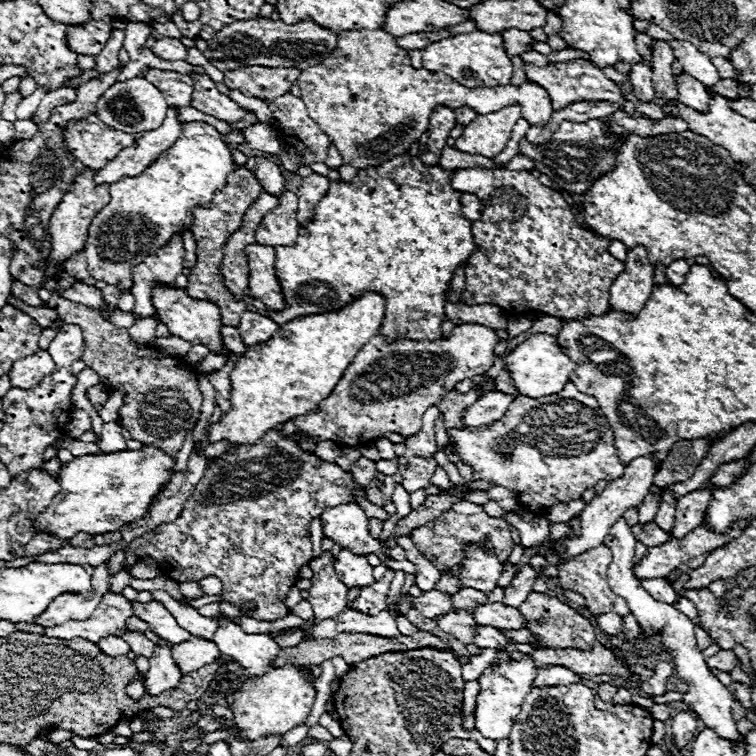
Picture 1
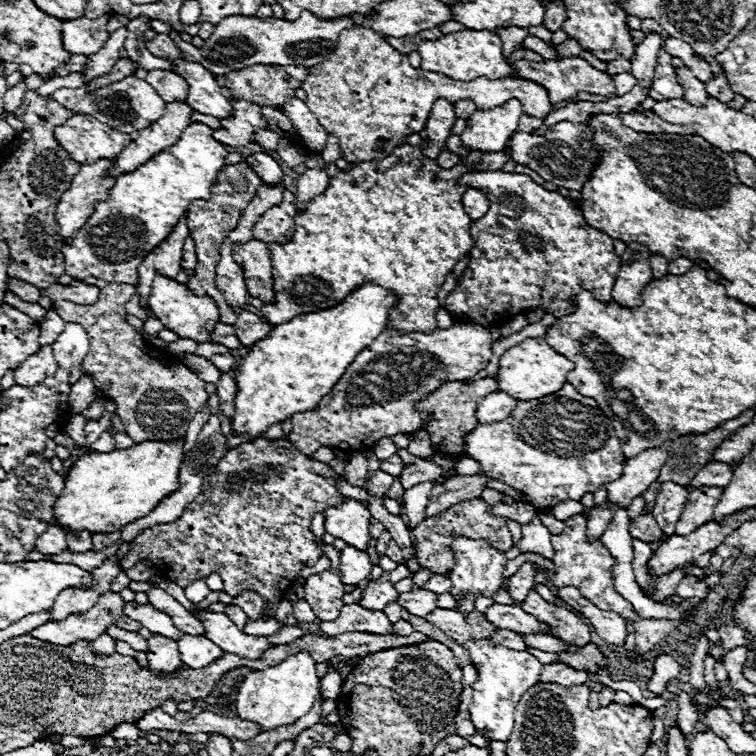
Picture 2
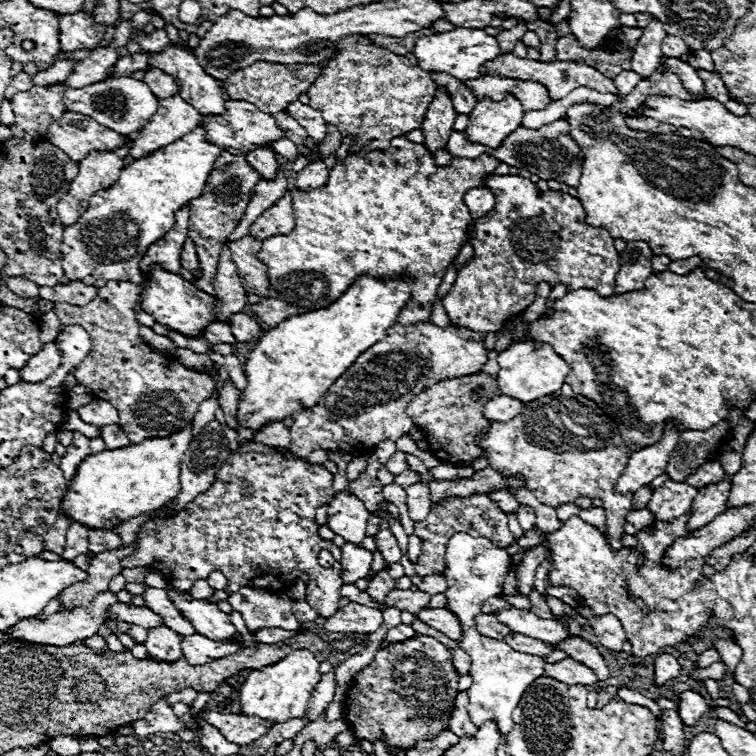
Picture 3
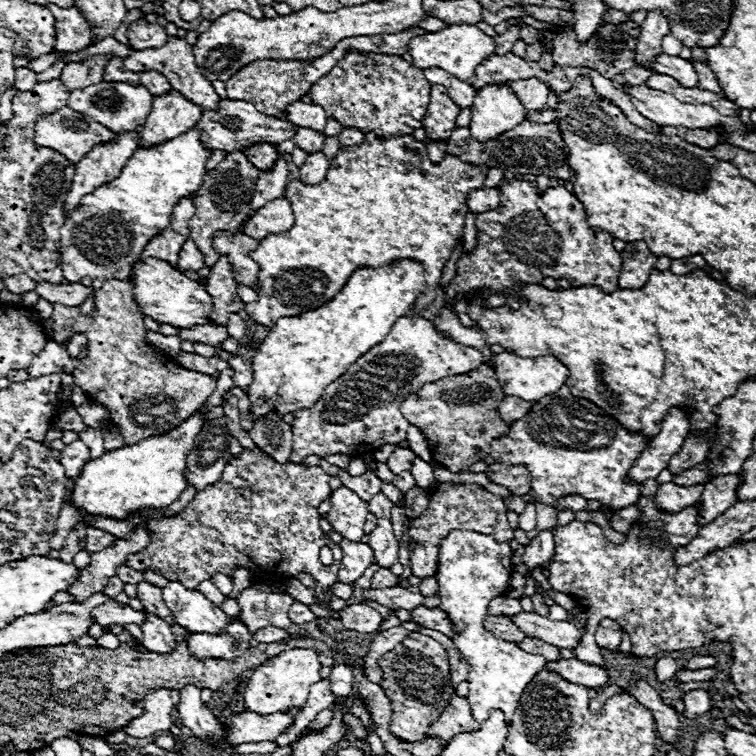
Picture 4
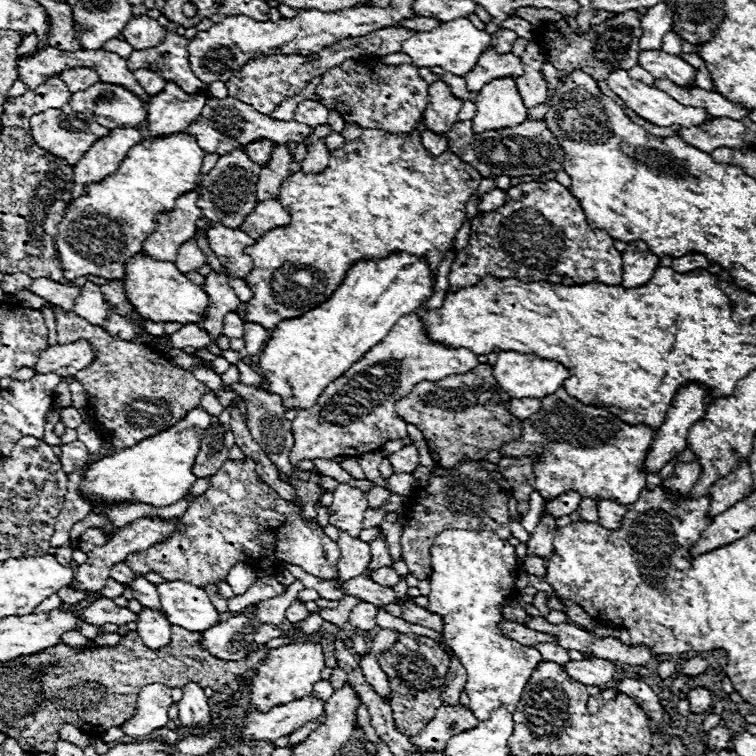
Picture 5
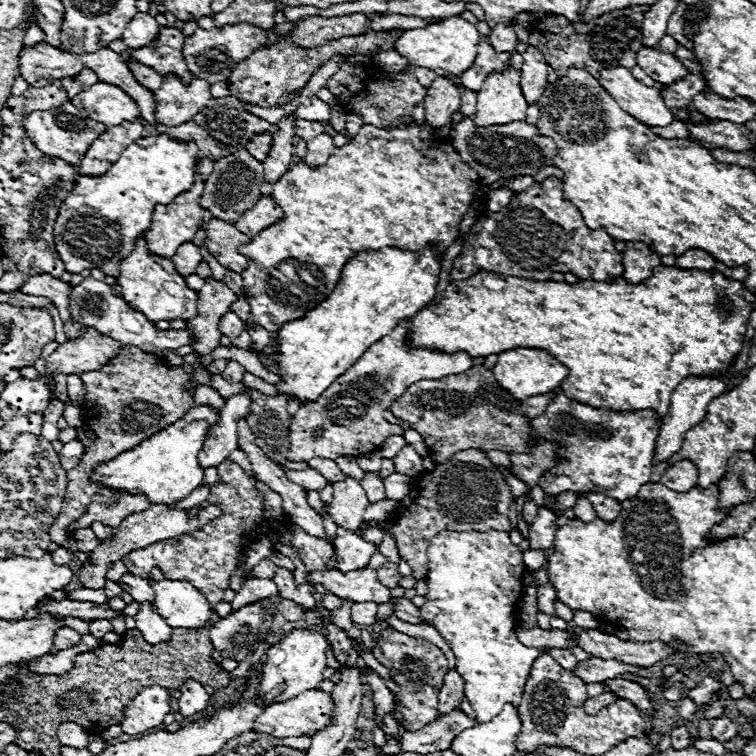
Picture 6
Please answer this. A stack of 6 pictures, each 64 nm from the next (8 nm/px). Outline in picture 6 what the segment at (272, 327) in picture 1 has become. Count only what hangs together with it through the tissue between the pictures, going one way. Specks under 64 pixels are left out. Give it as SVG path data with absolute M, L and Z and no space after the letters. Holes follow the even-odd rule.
M226 312L222 318L220 318L220 332L228 338L236 338L240 336L240 332L244 330L244 322L234 314L234 312Z

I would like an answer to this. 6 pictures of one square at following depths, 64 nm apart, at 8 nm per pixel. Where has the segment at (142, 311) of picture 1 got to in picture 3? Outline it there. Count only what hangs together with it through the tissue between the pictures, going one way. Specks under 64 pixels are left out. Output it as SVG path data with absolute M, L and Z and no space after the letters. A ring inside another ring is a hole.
M186 204L176 212L176 224L170 228L170 232L164 234L156 244L148 248L148 252L140 260L140 270L148 272L152 264L160 264L168 272L180 270L180 252L182 244L188 238L188 218L190 218L190 206Z

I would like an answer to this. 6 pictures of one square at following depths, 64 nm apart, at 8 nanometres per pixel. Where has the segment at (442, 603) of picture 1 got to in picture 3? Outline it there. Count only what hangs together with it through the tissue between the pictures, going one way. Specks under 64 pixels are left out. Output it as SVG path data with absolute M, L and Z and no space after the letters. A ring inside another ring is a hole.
M386 596L386 606L388 608L398 608L398 610L408 610L412 614L420 612L422 608L428 608L430 596Z

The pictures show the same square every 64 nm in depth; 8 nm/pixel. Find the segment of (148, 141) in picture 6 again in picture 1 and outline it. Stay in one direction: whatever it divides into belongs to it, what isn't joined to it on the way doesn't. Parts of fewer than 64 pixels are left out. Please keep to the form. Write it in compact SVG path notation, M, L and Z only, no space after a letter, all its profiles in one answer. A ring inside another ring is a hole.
M186 122L180 138L138 178L122 178L110 184L110 202L94 216L84 248L66 262L64 270L78 280L92 276L118 288L130 288L132 266L168 244L180 228L188 230L192 208L210 202L234 168L230 148L210 124Z

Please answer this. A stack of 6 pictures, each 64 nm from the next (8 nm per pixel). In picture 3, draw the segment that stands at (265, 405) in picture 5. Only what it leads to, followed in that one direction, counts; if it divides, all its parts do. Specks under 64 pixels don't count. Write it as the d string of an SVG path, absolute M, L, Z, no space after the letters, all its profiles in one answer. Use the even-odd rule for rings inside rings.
M268 422L260 430L252 434L254 442L268 444L270 448L276 448L278 452L288 452L290 448L290 430L282 422Z

